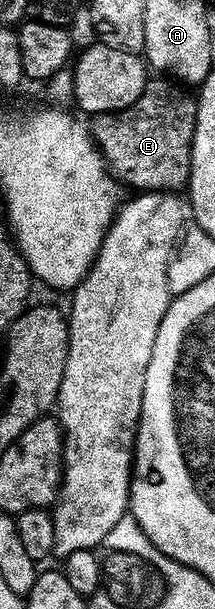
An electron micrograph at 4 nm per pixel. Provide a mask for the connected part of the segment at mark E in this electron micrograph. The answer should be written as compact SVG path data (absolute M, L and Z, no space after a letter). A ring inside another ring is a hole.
M153 76L146 82L143 92L139 96L139 100L135 100L137 110L133 112L133 116L131 116L131 107L128 106L126 110L119 110L115 114L99 114L92 119L91 133L94 142L97 143L97 148L104 156L110 171L112 171L126 187L134 186L132 189L137 192L177 192L182 188L188 187L189 166L193 163L193 137L195 136L195 124L197 123L197 98L194 97L194 95L189 95L188 92L190 91L186 89L184 85L178 84L168 77Z

